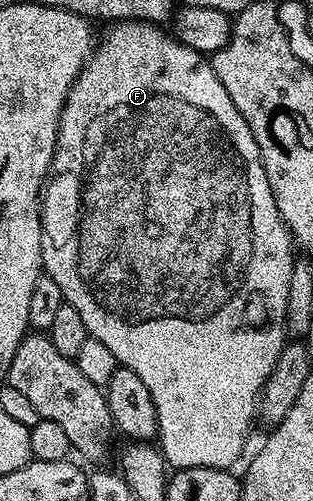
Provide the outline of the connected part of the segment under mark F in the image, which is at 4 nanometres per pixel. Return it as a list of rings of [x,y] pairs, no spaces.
[[[119,21],[109,30],[112,31],[101,42],[99,39],[92,57],[88,59],[88,63],[84,65],[82,72],[74,80],[60,117],[60,131],[56,141],[56,151],[52,157],[52,169],[45,181],[40,204],[40,227],[42,228],[40,260],[42,270],[43,273],[51,276],[54,284],[58,284],[58,288],[62,288],[65,303],[73,306],[77,310],[78,316],[82,316],[82,324],[86,324],[89,335],[102,340],[102,344],[106,344],[106,348],[110,348],[110,352],[114,352],[117,363],[138,372],[142,384],[146,384],[146,388],[150,388],[150,400],[154,400],[154,408],[158,412],[158,449],[163,454],[165,463],[169,467],[182,470],[198,468],[199,466],[227,470],[235,467],[235,462],[239,460],[240,453],[243,452],[244,445],[248,442],[248,433],[252,430],[252,421],[257,421],[258,418],[260,394],[264,391],[266,380],[286,345],[286,327],[284,324],[286,320],[286,294],[290,292],[290,272],[294,261],[292,233],[288,231],[288,226],[278,212],[278,204],[274,204],[274,196],[270,192],[270,184],[266,180],[266,172],[260,159],[260,149],[254,140],[254,132],[250,132],[246,120],[242,120],[242,112],[238,112],[238,108],[234,108],[234,100],[230,100],[230,92],[226,92],[226,88],[222,88],[222,80],[218,80],[211,61],[205,55],[199,54],[194,48],[182,44],[171,33],[165,32],[163,34],[160,31],[163,29],[159,25],[150,22]]]

